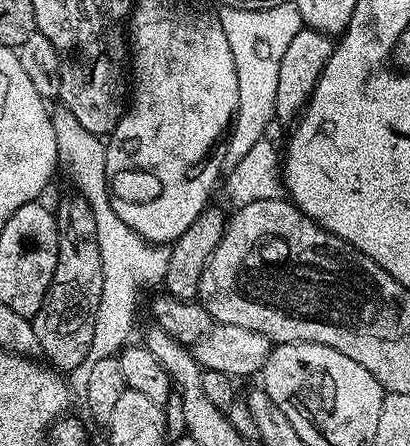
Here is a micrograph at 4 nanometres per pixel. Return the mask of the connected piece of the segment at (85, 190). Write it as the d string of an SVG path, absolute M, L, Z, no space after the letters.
M62 105L51 112L54 125L54 137L60 154L59 162L68 163L68 175L77 192L92 211L94 229L98 229L98 249L102 253L102 301L98 301L98 313L94 321L94 338L90 341L90 353L86 353L86 361L73 371L67 372L66 378L71 394L77 400L86 397L86 385L90 382L90 372L94 369L94 361L102 361L102 357L119 356L132 338L132 326L136 323L136 301L143 287L163 284L166 277L167 261L170 251L167 246L153 245L146 242L122 217L114 213L108 196L108 178L106 177L106 143L103 138L90 129L82 129L70 113Z

